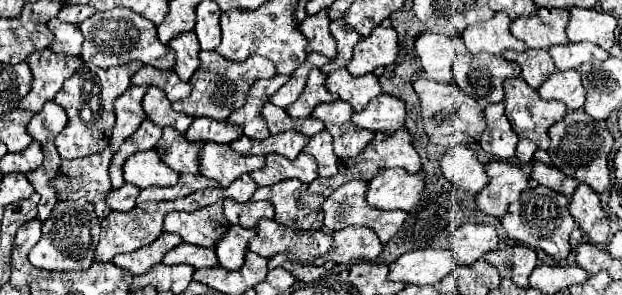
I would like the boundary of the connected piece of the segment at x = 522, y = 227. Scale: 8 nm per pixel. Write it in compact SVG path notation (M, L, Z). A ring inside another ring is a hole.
M533 187L521 193L519 201L511 203L507 215L501 219L509 239L529 245L533 249L541 249L551 255L555 261L561 261L569 255L569 235L575 229L575 221L567 211L569 197L555 193L547 187Z

